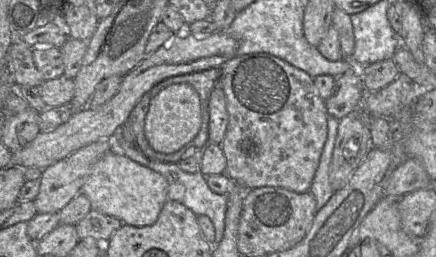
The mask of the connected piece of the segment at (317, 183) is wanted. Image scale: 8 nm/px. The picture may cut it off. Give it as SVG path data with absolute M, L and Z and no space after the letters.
M330 115L327 116L327 139L323 146L319 164L309 190L316 200L318 210L326 205L335 192L329 180L329 172L338 125L338 119Z

